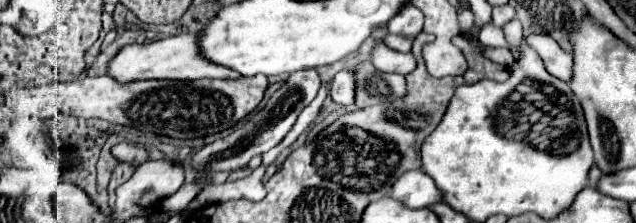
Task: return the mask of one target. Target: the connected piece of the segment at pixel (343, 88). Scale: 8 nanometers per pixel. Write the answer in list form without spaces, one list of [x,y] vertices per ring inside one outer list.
[[[341,69],[333,77],[331,97],[339,105],[351,105],[355,101],[355,69]]]

